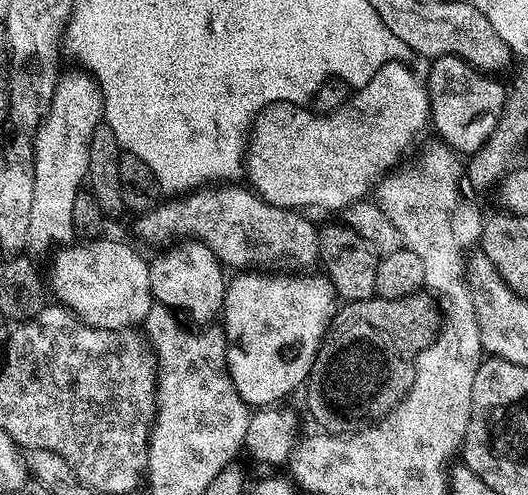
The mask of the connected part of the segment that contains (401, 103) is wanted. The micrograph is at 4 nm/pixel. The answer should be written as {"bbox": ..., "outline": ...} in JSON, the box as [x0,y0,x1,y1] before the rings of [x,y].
{"bbox":[245,61,432,212],"outline":[[[403,61],[386,63],[381,65],[381,69],[377,69],[377,73],[373,77],[373,81],[369,81],[365,86],[358,88],[352,94],[351,100],[348,101],[341,109],[337,109],[332,115],[320,115],[314,110],[308,109],[306,106],[298,103],[274,103],[266,107],[255,119],[255,125],[251,128],[249,136],[249,148],[247,150],[247,158],[245,160],[245,175],[248,175],[250,186],[257,194],[267,203],[272,203],[278,207],[290,207],[292,209],[307,209],[303,207],[324,207],[327,211],[342,212],[343,208],[348,207],[351,203],[358,203],[366,200],[367,195],[376,190],[377,184],[392,170],[391,166],[398,161],[403,155],[403,150],[422,133],[426,127],[432,122],[431,117],[431,99],[427,95],[427,88],[424,80],[419,79],[413,72],[407,68],[408,64]]]}

